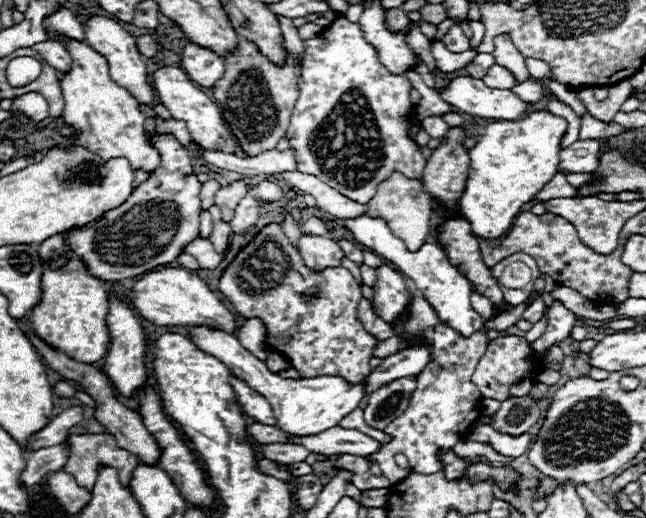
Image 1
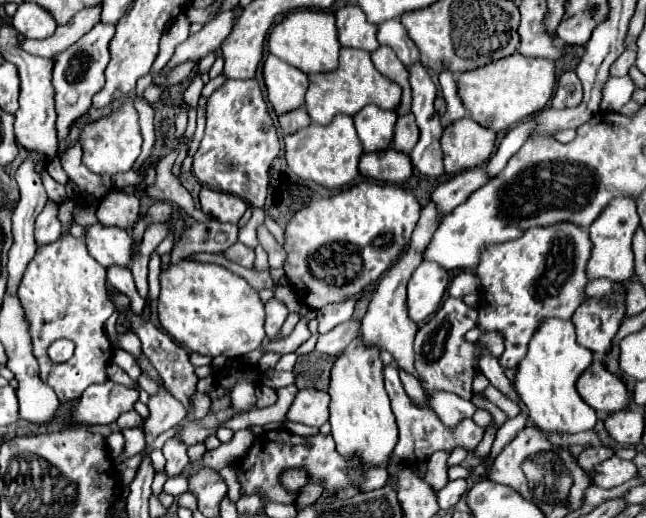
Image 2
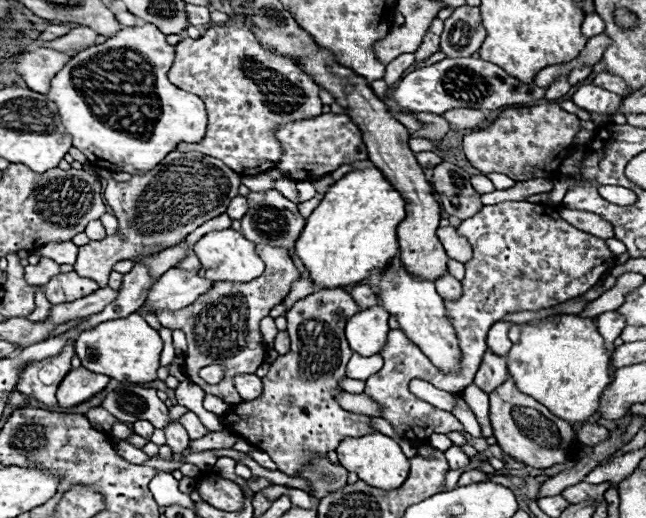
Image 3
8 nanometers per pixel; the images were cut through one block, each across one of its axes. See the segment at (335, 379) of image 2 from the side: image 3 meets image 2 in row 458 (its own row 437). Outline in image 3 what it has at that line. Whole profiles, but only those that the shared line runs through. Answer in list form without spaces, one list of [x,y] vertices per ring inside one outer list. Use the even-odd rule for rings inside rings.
[[[380,432],[366,434],[360,438],[344,438],[340,442],[340,446],[336,448],[336,452],[338,452],[340,464],[348,472],[356,472],[358,478],[372,488],[394,490],[394,488],[400,488],[408,476],[408,458],[402,454],[400,446],[392,438],[388,438]]]

